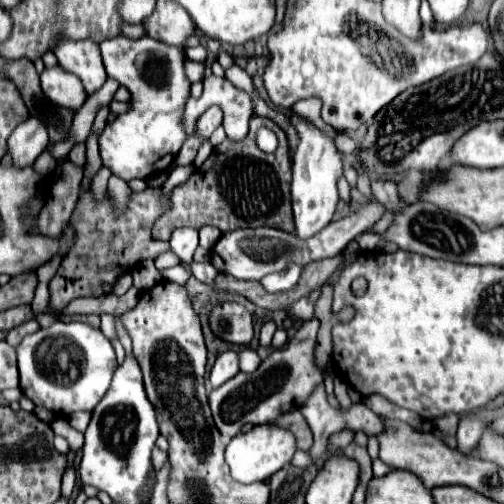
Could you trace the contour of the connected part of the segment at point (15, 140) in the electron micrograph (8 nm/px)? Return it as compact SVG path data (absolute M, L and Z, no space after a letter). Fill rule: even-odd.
M28 118L16 126L8 138L8 156L16 168L26 168L46 150L48 144L50 140L44 124L36 118Z

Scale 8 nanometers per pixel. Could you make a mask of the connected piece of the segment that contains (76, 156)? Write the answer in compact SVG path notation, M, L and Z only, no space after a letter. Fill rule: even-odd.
M82 142L82 144L76 144L76 146L70 150L68 160L70 160L74 166L78 166L78 168L82 168L82 166L86 164L86 146L84 146L84 142Z

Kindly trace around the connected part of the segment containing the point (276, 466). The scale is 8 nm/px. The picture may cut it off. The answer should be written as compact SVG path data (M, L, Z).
M262 424L262 426L254 426L250 432L238 434L230 440L230 444L226 446L224 458L230 466L230 474L236 482L242 484L252 484L252 482L264 482L268 480L274 472L278 472L284 464L288 464L292 460L296 452L296 442L290 430L284 430L280 426L274 424Z

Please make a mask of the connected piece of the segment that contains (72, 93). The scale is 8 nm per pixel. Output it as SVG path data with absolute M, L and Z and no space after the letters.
M58 64L52 68L44 68L44 72L40 74L40 84L44 94L64 108L78 110L88 96L80 78L64 72Z

